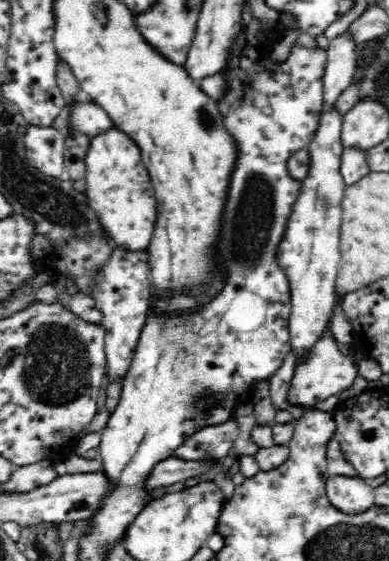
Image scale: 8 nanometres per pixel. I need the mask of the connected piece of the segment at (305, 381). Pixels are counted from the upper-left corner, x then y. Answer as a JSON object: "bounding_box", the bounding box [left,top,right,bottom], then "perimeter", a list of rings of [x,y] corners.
{"bounding_box":[286,320,358,409],"perimeter":[[[330,320],[325,328],[320,337],[317,337],[308,348],[304,358],[296,361],[286,392],[286,401],[290,408],[315,409],[323,400],[339,395],[342,390],[349,388],[358,375],[358,367],[353,362],[353,355],[347,357],[339,351],[339,343],[333,335]]]}

